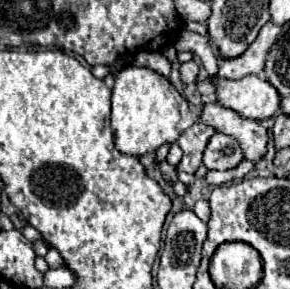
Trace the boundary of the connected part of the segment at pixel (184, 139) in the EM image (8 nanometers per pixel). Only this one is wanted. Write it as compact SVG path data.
M196 122L194 126L190 126L188 130L184 130L178 138L180 148L184 148L184 156L180 160L180 164L176 166L176 170L184 170L188 174L194 174L200 166L202 166L202 156L206 150L206 144L210 140L210 136L216 134L216 130L204 122Z

